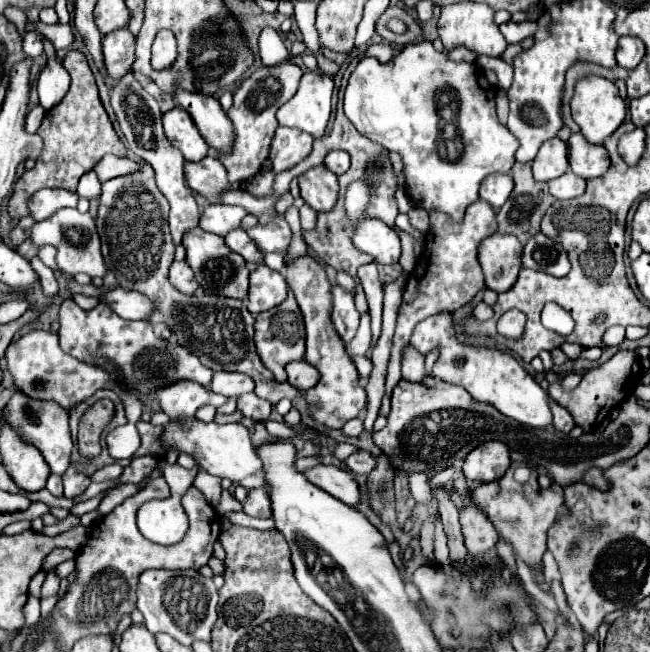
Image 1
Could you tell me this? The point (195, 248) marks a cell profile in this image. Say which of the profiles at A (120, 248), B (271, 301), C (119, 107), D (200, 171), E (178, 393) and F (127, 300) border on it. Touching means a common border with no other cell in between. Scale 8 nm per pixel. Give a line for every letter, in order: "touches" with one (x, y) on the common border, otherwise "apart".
A: touches (224, 296)
B: touches (248, 285)
C: touches (187, 230)
D: apart
E: apart
F: apart

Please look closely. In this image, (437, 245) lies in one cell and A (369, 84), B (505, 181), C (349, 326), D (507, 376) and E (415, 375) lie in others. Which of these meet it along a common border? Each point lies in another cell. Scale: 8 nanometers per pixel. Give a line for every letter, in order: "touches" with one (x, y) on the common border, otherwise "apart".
A: touches (450, 216)
B: touches (488, 203)
C: apart
D: touches (423, 320)
E: touches (402, 362)

